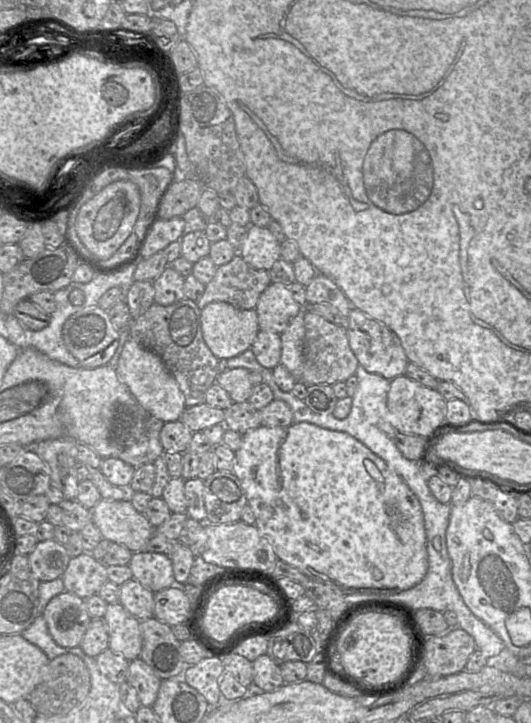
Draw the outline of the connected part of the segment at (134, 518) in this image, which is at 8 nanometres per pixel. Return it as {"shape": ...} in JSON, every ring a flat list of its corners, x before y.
{"shape":[[101,499,91,510,91,521,104,539,123,545,133,553,142,551,155,533,155,528,145,514,137,511,129,499]]}

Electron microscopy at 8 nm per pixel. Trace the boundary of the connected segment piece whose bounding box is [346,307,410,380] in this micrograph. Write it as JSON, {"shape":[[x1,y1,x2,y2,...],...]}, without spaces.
{"shape":[[352,308,347,320,346,329,350,348,367,372,380,374,388,380,405,375,409,360,399,337,385,324,366,315,363,311]]}

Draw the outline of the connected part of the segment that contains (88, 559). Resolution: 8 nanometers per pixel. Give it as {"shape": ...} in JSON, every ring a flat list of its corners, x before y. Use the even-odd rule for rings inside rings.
{"shape":[[82,553,70,559,62,576,65,591,73,593,82,599,96,595,99,589,108,581,107,566,96,560,91,553]]}

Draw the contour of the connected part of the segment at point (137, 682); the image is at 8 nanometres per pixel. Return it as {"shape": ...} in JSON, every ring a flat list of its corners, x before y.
{"shape":[[141,658,130,661,127,682,137,691,141,706,154,705,162,680]]}

